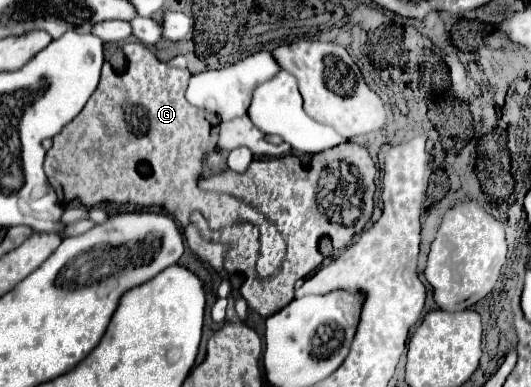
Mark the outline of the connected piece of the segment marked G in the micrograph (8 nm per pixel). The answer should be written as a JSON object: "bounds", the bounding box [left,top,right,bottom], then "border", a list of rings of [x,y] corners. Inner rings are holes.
{"bounds":[44,43,286,277],"border":[[[126,43],[124,55],[128,61],[128,67],[124,71],[114,71],[110,63],[104,65],[102,81],[98,89],[94,91],[94,97],[86,103],[82,113],[62,129],[62,133],[54,139],[52,149],[46,153],[44,171],[48,181],[54,185],[58,199],[62,203],[70,203],[72,199],[78,199],[82,205],[96,205],[102,201],[116,201],[116,203],[134,203],[134,205],[160,205],[166,207],[170,215],[174,215],[182,227],[188,225],[188,217],[192,211],[200,211],[212,229],[222,229],[236,219],[250,219],[252,223],[260,225],[262,229],[262,251],[258,257],[258,273],[260,277],[270,277],[278,271],[284,255],[286,255],[286,241],[276,231],[272,223],[268,223],[256,209],[246,207],[238,199],[220,193],[206,193],[198,189],[196,181],[202,173],[202,159],[208,151],[216,149],[218,133],[212,137],[212,123],[206,119],[206,111],[190,105],[186,101],[186,87],[188,77],[192,73],[188,69],[170,67],[144,47],[142,43]]]}

